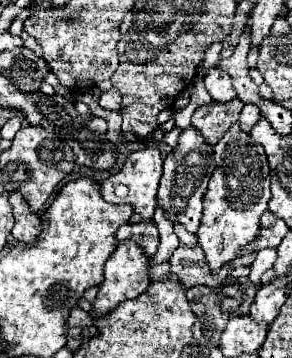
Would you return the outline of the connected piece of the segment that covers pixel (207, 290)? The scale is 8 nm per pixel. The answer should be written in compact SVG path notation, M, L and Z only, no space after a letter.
M232 276L222 280L218 288L192 286L186 292L194 314L204 324L204 336L210 340L216 340L224 332L226 322L230 318L248 314L254 294L256 288L248 278L232 278Z

